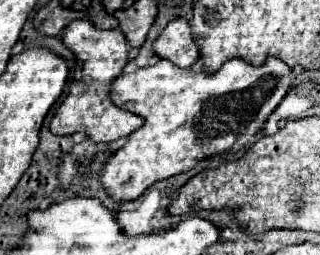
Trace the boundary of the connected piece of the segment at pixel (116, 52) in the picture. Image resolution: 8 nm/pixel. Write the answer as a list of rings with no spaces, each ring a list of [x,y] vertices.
[[[74,20],[64,28],[60,38],[64,46],[70,48],[76,60],[82,64],[80,80],[86,84],[86,88],[70,88],[68,98],[60,104],[60,108],[56,110],[50,122],[50,132],[58,136],[84,132],[92,142],[102,142],[102,144],[110,144],[114,140],[130,136],[130,132],[142,126],[142,118],[126,110],[120,110],[110,102],[110,84],[128,64],[128,42],[122,36],[122,32],[98,30],[90,20]]]

